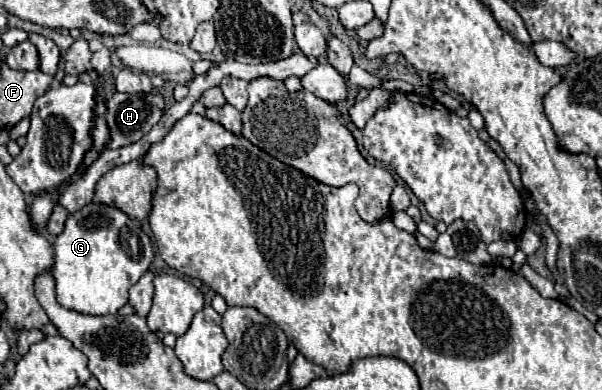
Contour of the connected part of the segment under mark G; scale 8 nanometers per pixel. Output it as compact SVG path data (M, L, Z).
M89 203L69 215L65 231L55 239L55 279L57 301L67 309L87 311L83 297L93 297L95 315L113 315L129 299L129 289L145 275L153 261L151 239L143 233L141 223L129 219L115 207Z

